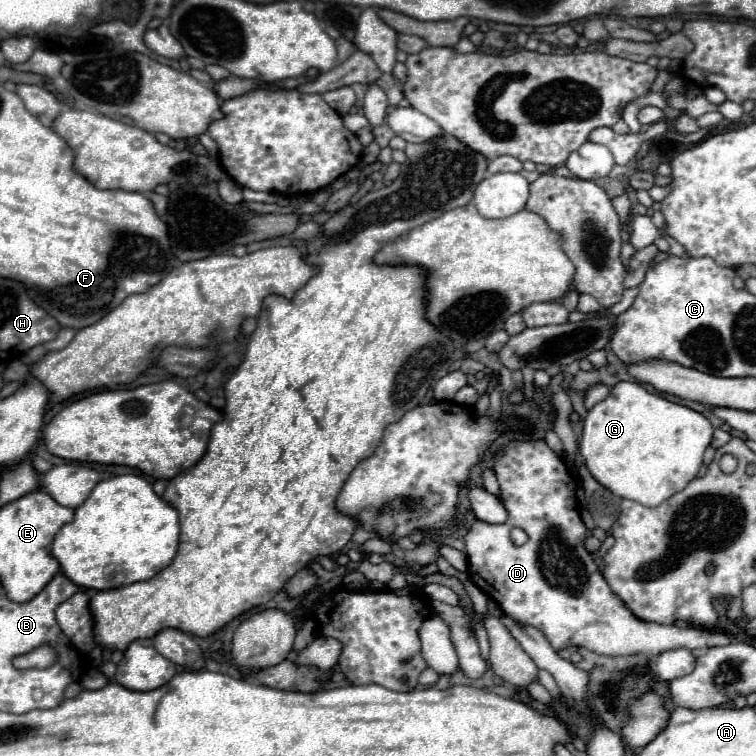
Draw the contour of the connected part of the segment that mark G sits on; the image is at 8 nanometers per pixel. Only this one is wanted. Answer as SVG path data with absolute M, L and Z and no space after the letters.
M621 381L611 389L605 401L597 403L593 409L587 411L587 417L583 419L579 453L591 475L613 495L639 501L641 505L647 507L655 507L661 505L671 495L683 491L687 483L697 477L703 465L703 453L711 443L711 435L713 425L705 415L685 405L653 395L639 383Z

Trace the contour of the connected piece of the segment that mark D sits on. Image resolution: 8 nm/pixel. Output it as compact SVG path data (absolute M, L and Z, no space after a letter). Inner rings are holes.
M537 439L537 441L509 441L505 447L501 447L501 449L497 451L493 471L495 471L495 475L497 475L499 489L501 489L499 499L503 501L503 505L505 505L505 509L507 509L507 513L509 513L509 519L507 519L505 523L501 523L501 525L491 525L491 523L485 523L485 521L475 519L475 523L471 525L471 529L469 529L467 535L465 535L465 553L467 553L467 563L469 563L469 579L471 579L487 597L491 597L491 599L503 609L503 613L511 615L513 619L517 619L517 621L521 621L521 623L527 623L527 625L537 627L537 629L549 639L549 643L551 643L555 649L565 649L565 647L575 645L575 647L585 647L585 649L589 649L589 651L595 651L595 653L601 653L601 655L635 655L635 653L641 653L641 655L645 655L645 657L655 657L655 655L659 655L659 653L663 653L663 651L677 649L677 647L687 647L687 649L693 649L693 651L701 651L701 649L709 649L709 647L729 645L729 643L735 641L731 635L719 633L719 631L715 631L715 629L657 625L657 623L645 623L645 621L633 617L633 613L619 601L619 597L611 593L607 581L603 579L601 571L597 569L597 565L595 565L595 561L593 561L593 555L587 551L587 547L585 547L587 527L585 527L585 523L581 521L581 515L579 515L579 509L577 509L575 481L573 481L573 477L569 475L565 461L563 461L553 449L549 449L549 445L547 445L545 441L541 441L541 439ZM513 527L521 527L521 529L529 535L529 541L527 541L525 545L515 545L515 543L511 543L509 531L511 531Z

